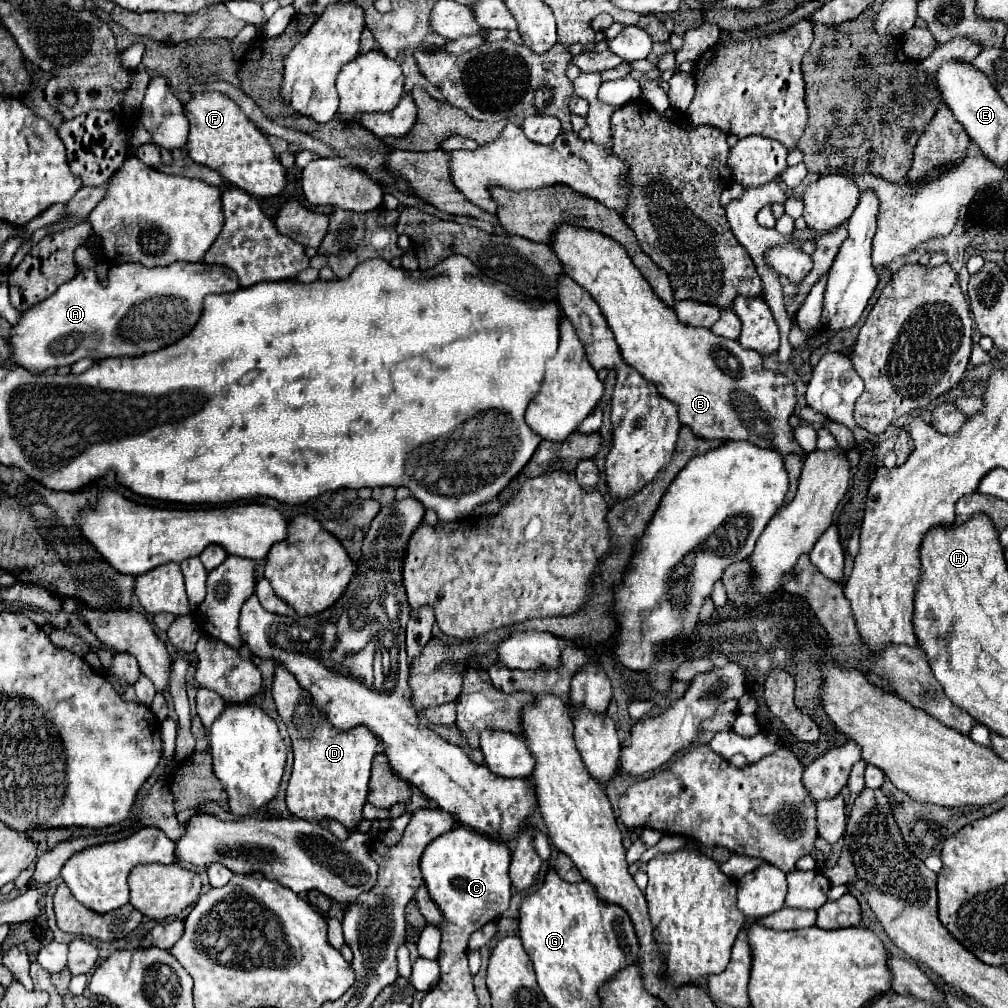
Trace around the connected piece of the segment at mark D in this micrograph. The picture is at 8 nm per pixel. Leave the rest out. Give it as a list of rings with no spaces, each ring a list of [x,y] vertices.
[[[276,666],[272,696],[278,708],[278,714],[286,722],[288,734],[292,738],[294,766],[290,774],[290,782],[286,788],[286,806],[288,810],[304,820],[338,820],[348,830],[354,830],[362,820],[362,806],[366,802],[368,778],[370,778],[370,762],[376,754],[376,736],[368,732],[364,726],[356,726],[348,732],[336,732],[328,724],[328,716],[320,714],[316,704],[312,704],[312,696],[296,684],[296,678],[282,666]]]

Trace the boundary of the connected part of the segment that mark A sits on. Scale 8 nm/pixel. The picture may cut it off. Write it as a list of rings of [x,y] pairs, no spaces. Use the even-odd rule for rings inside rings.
[[[174,262],[156,268],[120,264],[112,266],[106,278],[98,278],[94,270],[80,270],[78,276],[62,284],[50,298],[22,314],[20,324],[12,328],[8,340],[12,358],[26,370],[44,372],[48,368],[70,366],[80,358],[104,360],[150,354],[188,336],[202,316],[208,294],[224,294],[238,288],[240,282],[232,268],[206,262]],[[122,320],[124,338],[118,336]]]

